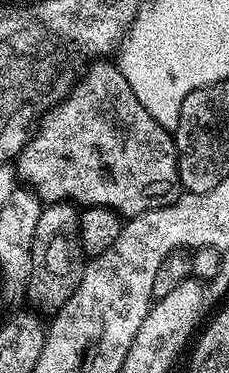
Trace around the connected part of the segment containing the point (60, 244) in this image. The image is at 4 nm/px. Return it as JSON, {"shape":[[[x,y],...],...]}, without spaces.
{"shape":[[[51,202],[42,209],[33,241],[33,276],[27,287],[28,301],[33,301],[38,311],[60,310],[75,288],[79,288],[79,280],[87,265],[87,255],[81,246],[80,228],[81,215],[73,202]]]}

